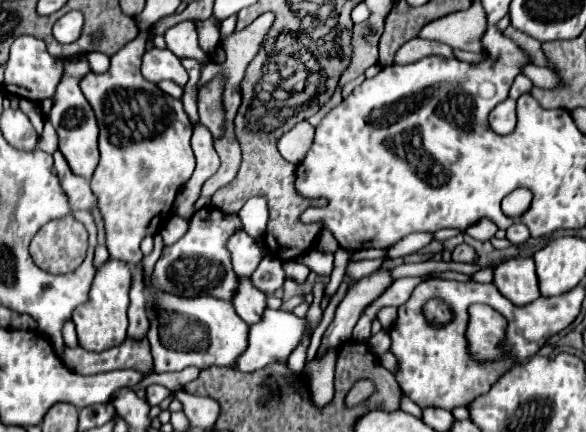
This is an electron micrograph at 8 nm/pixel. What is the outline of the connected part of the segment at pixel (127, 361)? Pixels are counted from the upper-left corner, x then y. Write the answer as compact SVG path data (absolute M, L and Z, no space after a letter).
M126 338L120 346L114 346L104 352L88 352L84 348L66 348L64 364L80 374L102 374L112 370L132 368L142 374L150 374L154 360L150 354L148 338L132 340Z

